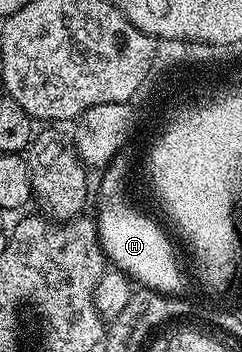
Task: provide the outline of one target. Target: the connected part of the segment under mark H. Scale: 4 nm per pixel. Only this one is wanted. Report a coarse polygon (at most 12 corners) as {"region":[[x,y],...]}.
{"region":[[123,146],[103,169],[96,235],[105,259],[143,289],[181,295],[173,242],[136,208]]}

